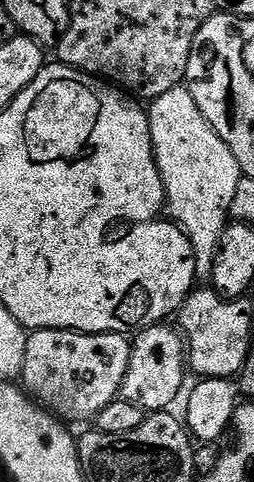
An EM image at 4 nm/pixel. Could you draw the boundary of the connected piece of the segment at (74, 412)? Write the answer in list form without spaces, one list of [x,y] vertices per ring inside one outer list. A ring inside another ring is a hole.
[[[41,330],[40,332],[32,331],[27,338],[27,345],[25,346],[25,362],[23,363],[23,371],[21,373],[21,384],[24,389],[42,407],[46,408],[48,412],[54,414],[60,421],[72,422],[71,420],[87,420],[87,422],[94,421],[97,414],[101,414],[101,410],[105,410],[105,406],[109,406],[109,402],[120,399],[123,383],[125,382],[125,374],[129,370],[129,354],[131,353],[131,340],[126,335],[118,332],[66,332],[65,330]]]

